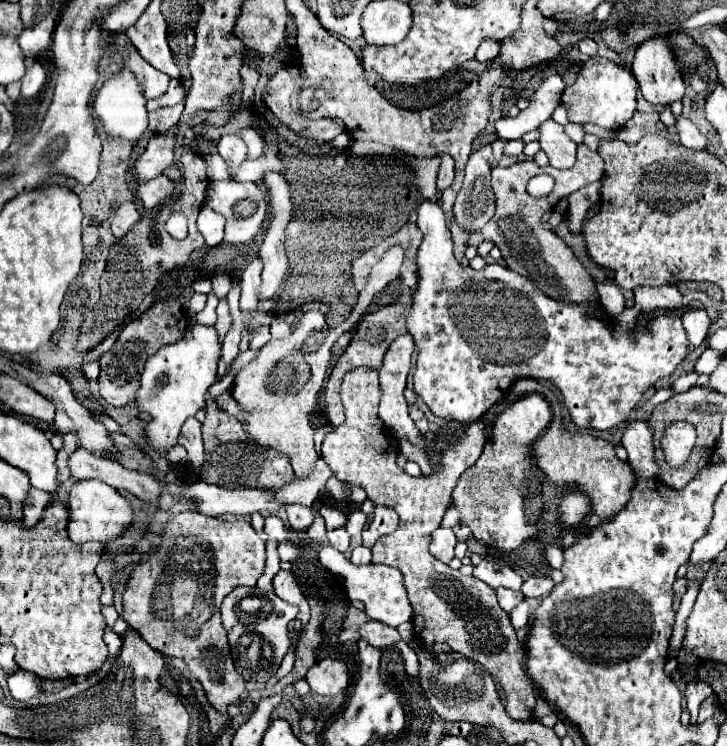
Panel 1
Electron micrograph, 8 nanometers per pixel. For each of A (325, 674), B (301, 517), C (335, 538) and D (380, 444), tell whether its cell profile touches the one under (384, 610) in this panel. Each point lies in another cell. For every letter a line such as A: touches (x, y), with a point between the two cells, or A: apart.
A: apart
B: touches (312, 515)
C: touches (330, 544)
D: touches (403, 583)

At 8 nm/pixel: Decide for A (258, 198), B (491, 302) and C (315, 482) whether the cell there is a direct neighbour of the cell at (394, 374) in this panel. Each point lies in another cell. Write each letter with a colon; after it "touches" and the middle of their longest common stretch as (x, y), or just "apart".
A: apart
B: touches (412, 339)
C: apart

